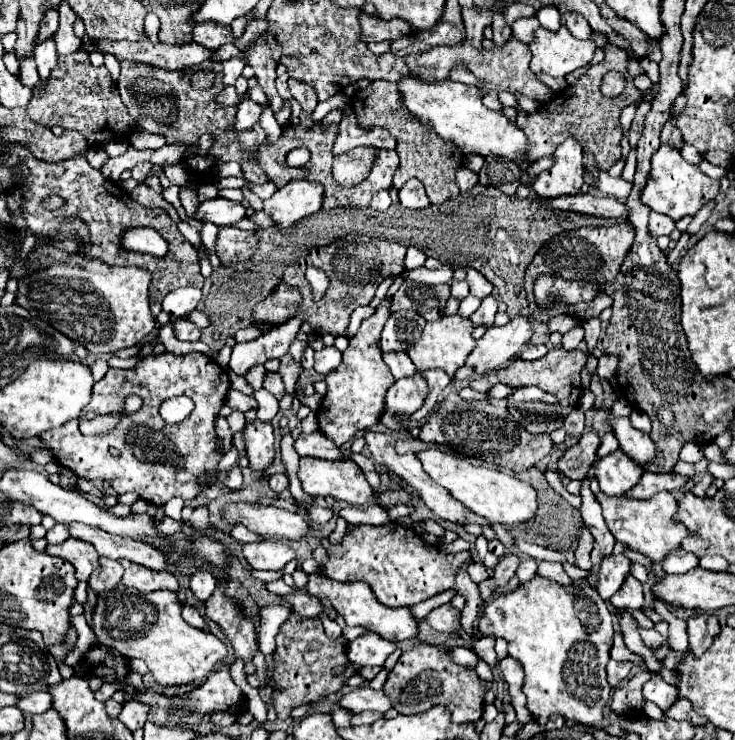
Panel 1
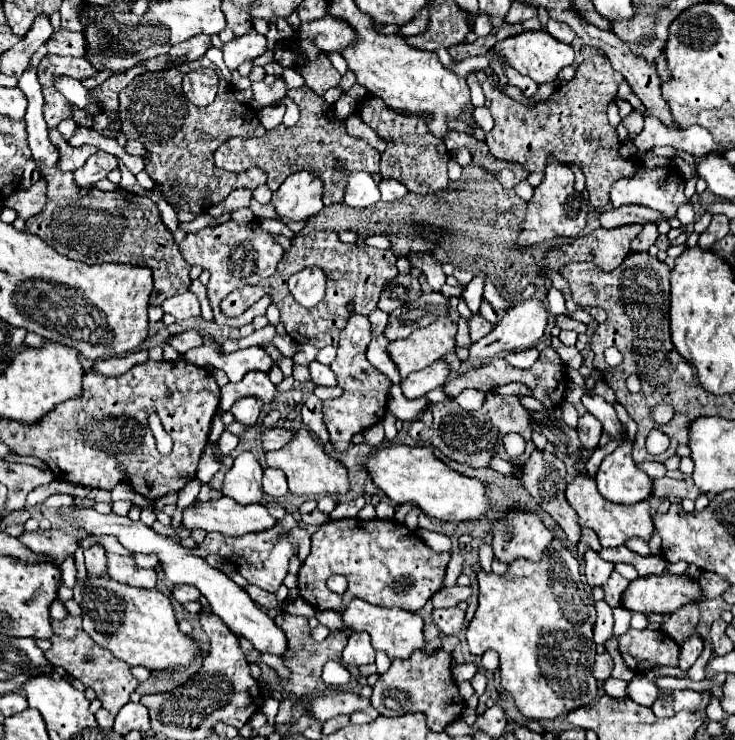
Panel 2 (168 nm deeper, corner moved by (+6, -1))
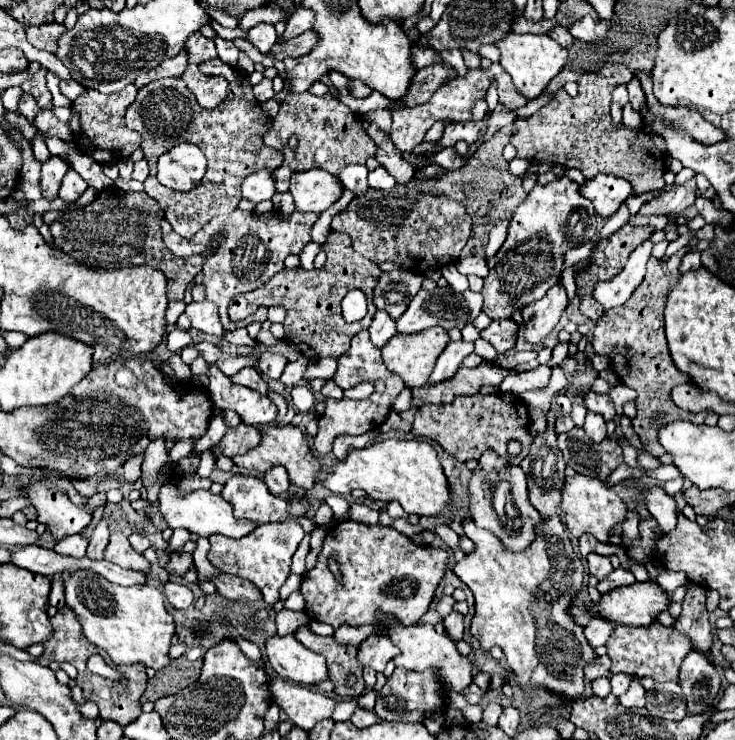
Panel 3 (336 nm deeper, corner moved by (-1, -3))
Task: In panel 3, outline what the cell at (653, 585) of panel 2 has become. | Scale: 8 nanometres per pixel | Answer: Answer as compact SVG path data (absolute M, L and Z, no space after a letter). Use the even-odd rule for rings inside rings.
M644 581L602 595L602 601L592 611L622 625L650 625L670 603L670 595L658 583Z

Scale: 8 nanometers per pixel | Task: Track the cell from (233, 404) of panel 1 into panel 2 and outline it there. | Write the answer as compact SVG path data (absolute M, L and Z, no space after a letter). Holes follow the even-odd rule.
M243 397L237 399L231 407L231 413L235 415L235 419L243 425L255 425L259 419L259 413L263 409L263 401L259 397Z

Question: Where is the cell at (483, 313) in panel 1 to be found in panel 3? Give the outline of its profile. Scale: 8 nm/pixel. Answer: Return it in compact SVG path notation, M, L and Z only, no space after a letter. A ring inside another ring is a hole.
M512 319L492 321L490 327L486 327L484 331L480 331L482 339L486 339L488 343L492 343L498 353L506 353L506 351L510 351L514 347L516 333L518 333L518 325Z

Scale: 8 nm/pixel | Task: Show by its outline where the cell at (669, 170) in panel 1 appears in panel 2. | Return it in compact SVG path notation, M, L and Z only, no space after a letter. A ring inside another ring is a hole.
M641 167L635 177L631 179L619 179L617 183L613 183L611 191L609 191L609 203L613 207L621 207L621 205L645 205L645 207L651 207L659 213L663 213L667 219L675 217L677 213L677 207L687 203L687 197L683 195L683 187L685 187L685 181L681 177L681 173L677 173L675 169L671 167L657 167L657 169L649 169L649 167Z

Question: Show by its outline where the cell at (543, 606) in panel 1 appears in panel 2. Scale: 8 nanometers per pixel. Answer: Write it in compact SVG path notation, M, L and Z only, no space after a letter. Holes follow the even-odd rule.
M553 537L539 561L515 559L509 563L505 575L487 573L481 565L473 569L479 581L479 607L467 627L469 651L471 655L483 655L487 649L497 651L501 685L515 699L517 709L531 719L555 719L577 707L589 705L597 697L597 681L591 673L595 653L591 625L595 623L595 605L591 593L581 583L579 561L563 541Z

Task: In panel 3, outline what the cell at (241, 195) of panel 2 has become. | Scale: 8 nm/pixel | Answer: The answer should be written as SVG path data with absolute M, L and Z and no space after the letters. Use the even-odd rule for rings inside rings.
M258 171L258 173L250 175L248 181L242 181L242 197L252 203L272 199L274 193L276 193L274 181L268 171Z

